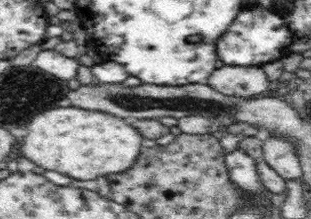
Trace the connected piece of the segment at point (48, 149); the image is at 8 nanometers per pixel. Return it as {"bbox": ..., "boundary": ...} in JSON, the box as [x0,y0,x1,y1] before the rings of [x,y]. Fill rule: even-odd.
{"bbox":[21,108,143,180],"boundary":[[[55,108],[37,114],[27,124],[27,136],[21,142],[21,154],[45,170],[55,170],[73,178],[91,180],[101,174],[126,171],[134,166],[143,149],[142,134],[117,116],[81,108]]]}

